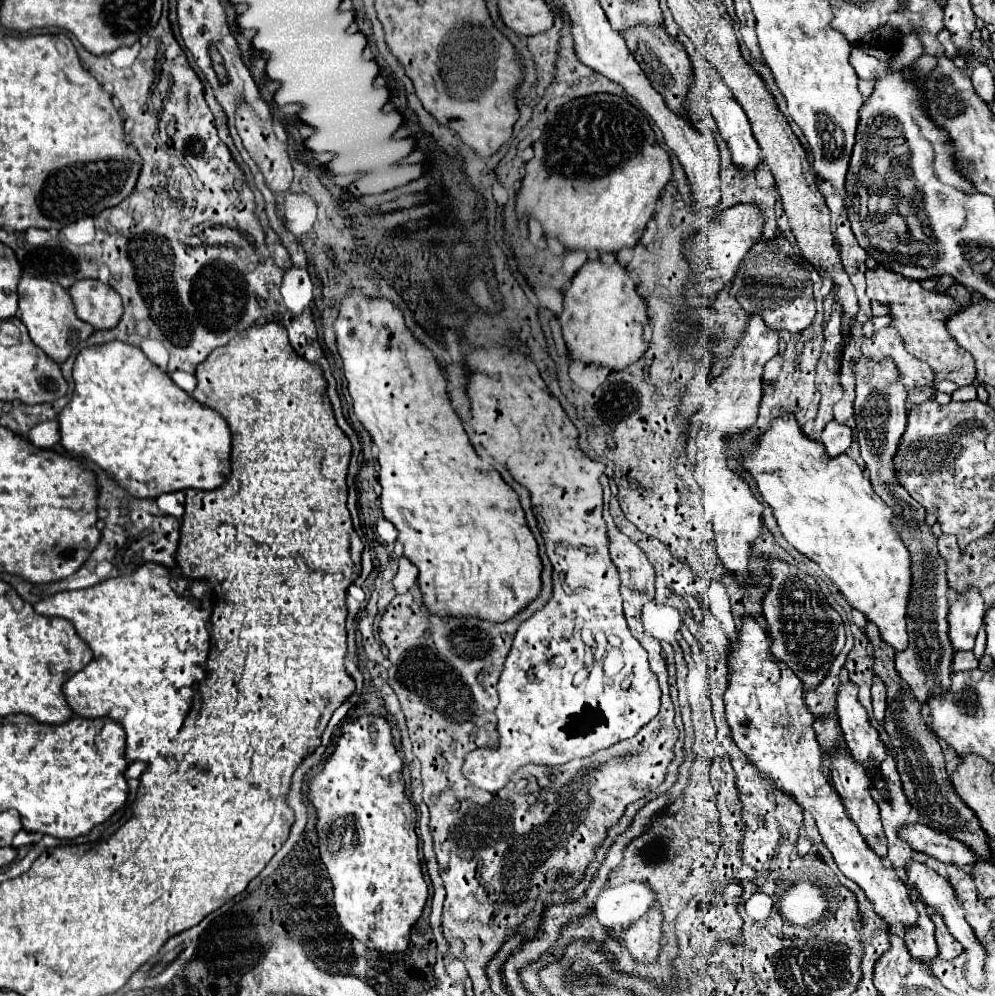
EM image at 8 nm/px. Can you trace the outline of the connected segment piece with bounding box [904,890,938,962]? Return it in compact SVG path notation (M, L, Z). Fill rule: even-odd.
M916 890L910 892L910 898L912 898L912 904L916 906L916 910L918 910L918 924L914 928L906 930L904 942L906 942L906 948L910 950L910 954L916 960L930 962L938 956L938 944L934 940L934 922L930 920L928 906L922 904L916 898Z

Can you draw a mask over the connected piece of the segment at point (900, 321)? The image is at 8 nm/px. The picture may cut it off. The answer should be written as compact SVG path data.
M882 266L866 270L866 282L868 282L866 294L870 296L870 300L878 300L890 310L888 312L888 316L892 318L890 326L900 332L906 352L932 366L934 384L950 380L956 386L968 386L976 380L974 358L964 348L960 348L946 330L946 318L960 310L952 298L948 298L946 294L938 294L934 290L924 290L918 280L910 280Z

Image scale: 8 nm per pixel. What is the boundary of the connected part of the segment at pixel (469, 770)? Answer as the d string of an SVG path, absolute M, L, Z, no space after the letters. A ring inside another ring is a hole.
M460 334L460 346L468 372L466 396L472 412L470 424L490 456L504 462L514 480L528 488L544 548L552 562L552 596L546 606L520 624L500 676L500 704L496 708L498 746L470 752L462 766L464 778L470 780L474 788L500 790L508 784L510 776L526 764L560 766L632 738L658 714L660 688L654 672L648 668L646 650L628 630L622 612L618 572L610 560L606 522L602 520L602 486L598 478L604 472L604 464L580 452L576 426L548 392L538 366L528 358L524 344L514 334L510 334L510 346L492 346L488 350L472 346L468 338ZM630 674L634 674L630 684L622 686Z

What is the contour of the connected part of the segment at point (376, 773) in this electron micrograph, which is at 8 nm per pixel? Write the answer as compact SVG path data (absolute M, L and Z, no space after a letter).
M362 714L342 726L336 750L322 772L312 778L308 796L318 810L316 832L320 838L320 856L334 886L334 908L340 924L348 934L372 950L402 952L410 942L410 930L420 918L428 886L418 860L418 840L414 824L406 824L402 806L406 804L406 782L402 776L404 760L394 748L390 722L378 714Z

